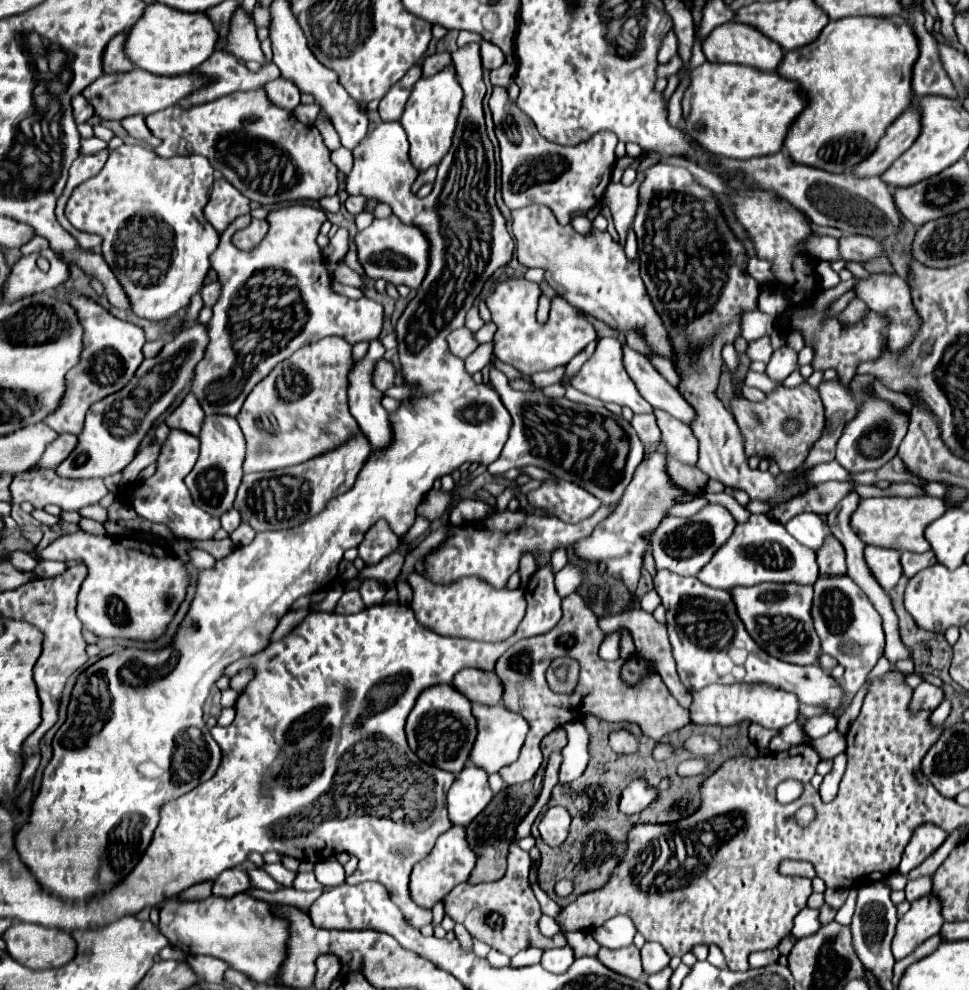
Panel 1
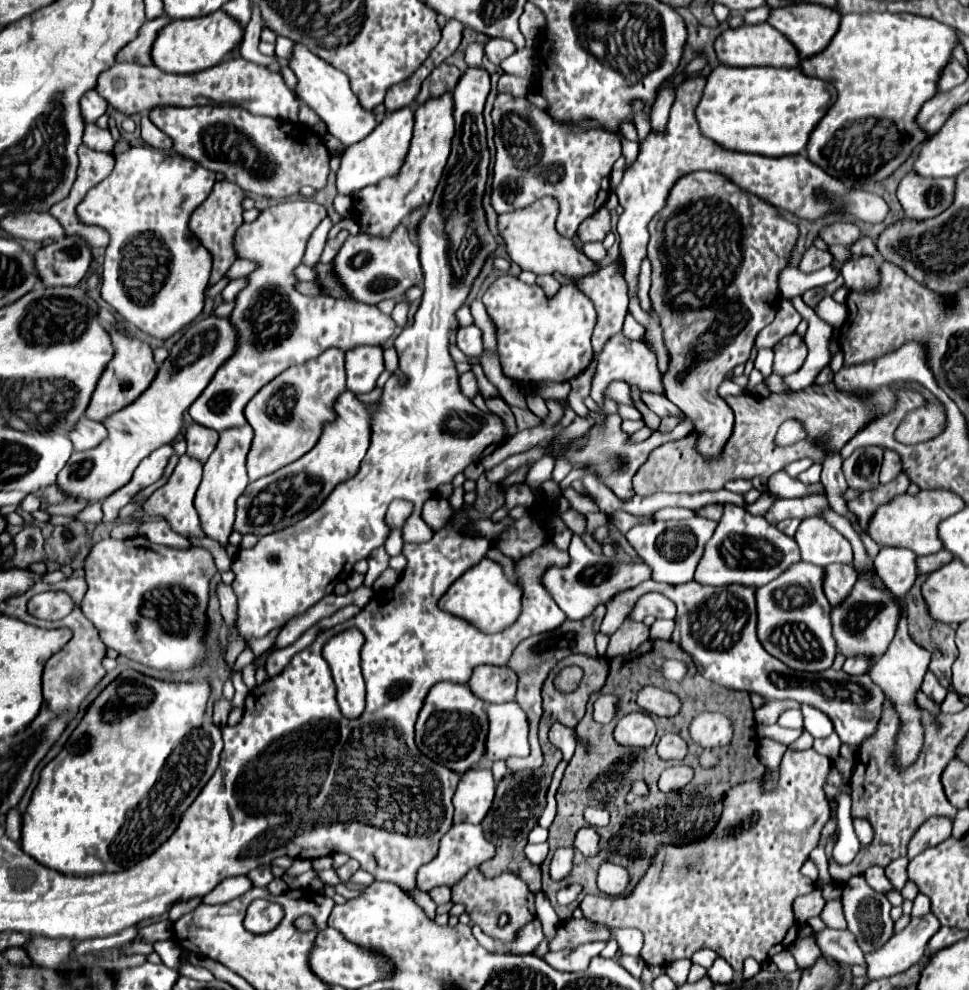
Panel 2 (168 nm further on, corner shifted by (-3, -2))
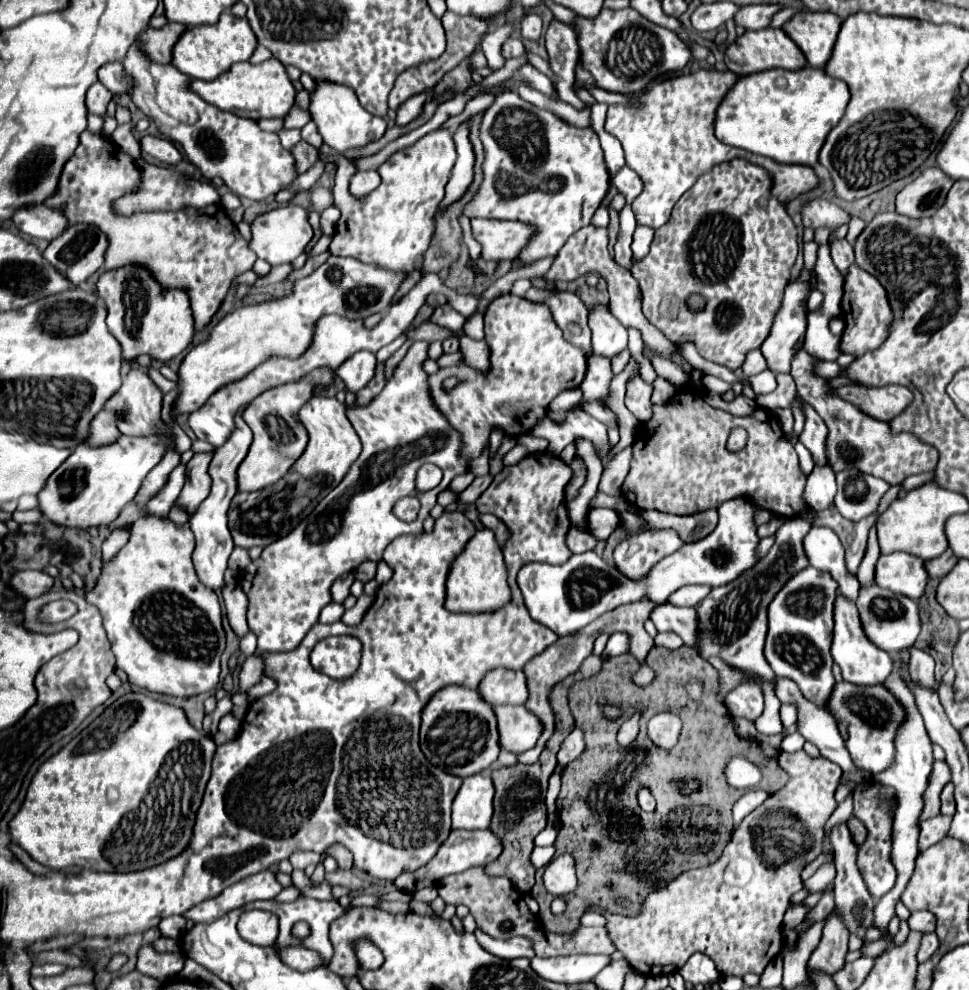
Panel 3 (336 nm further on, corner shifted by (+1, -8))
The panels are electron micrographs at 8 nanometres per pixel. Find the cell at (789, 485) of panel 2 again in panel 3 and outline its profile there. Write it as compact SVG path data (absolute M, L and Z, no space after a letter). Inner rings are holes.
M814 466L808 476L808 484L804 490L804 500L812 510L826 510L834 504L836 496L836 480L832 468Z

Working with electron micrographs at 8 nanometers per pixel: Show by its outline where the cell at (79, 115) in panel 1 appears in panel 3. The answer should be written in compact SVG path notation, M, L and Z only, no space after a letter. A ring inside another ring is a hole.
M100 82L98 84L92 84L92 88L86 94L88 112L98 114L98 116L104 116L106 106L108 106L110 100L112 100L112 92L108 92L108 88L104 88L104 84L100 84Z

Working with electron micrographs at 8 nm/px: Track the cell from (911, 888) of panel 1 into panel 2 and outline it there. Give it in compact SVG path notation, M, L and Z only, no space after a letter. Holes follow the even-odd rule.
M922 892L916 896L914 900L914 908L912 908L912 916L924 916L930 912L930 900L928 896L924 896Z

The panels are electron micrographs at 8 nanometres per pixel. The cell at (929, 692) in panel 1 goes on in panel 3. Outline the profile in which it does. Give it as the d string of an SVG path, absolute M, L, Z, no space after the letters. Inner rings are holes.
M910 648L910 676L914 682L918 682L922 686L936 688L932 656L928 656L924 650Z

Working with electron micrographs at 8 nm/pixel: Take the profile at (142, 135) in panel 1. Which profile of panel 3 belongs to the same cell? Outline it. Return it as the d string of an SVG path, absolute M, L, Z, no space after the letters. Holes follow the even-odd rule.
M144 134L140 138L140 146L142 146L142 152L150 154L152 158L156 158L158 162L164 162L164 164L176 166L182 160L182 154L174 148L174 144L166 138L160 138L160 136Z

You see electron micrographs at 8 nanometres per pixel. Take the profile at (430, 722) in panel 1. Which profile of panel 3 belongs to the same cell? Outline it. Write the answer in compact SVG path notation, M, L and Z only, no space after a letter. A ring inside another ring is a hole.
M466 686L442 688L422 712L420 748L432 764L448 774L466 778L490 768L500 754L498 738L494 710L478 690Z

